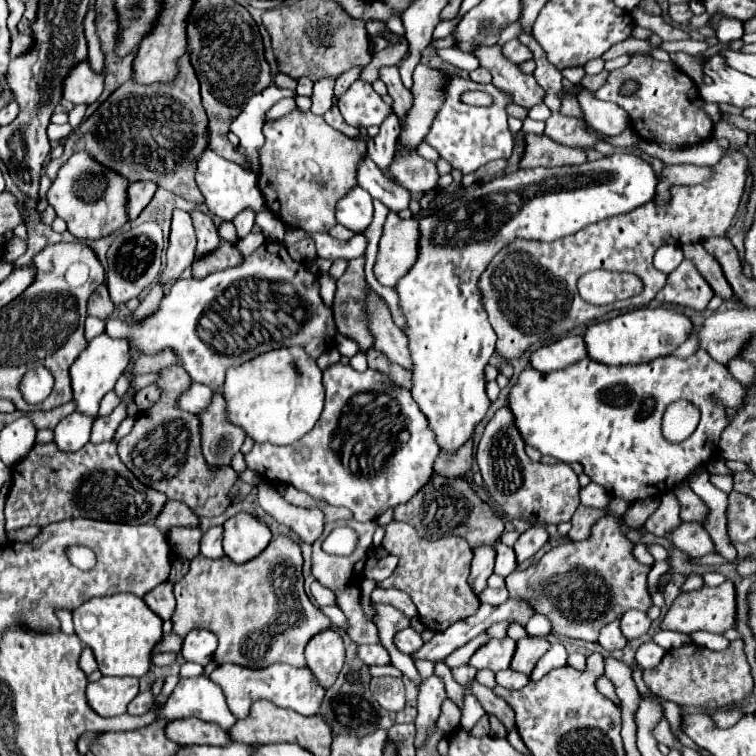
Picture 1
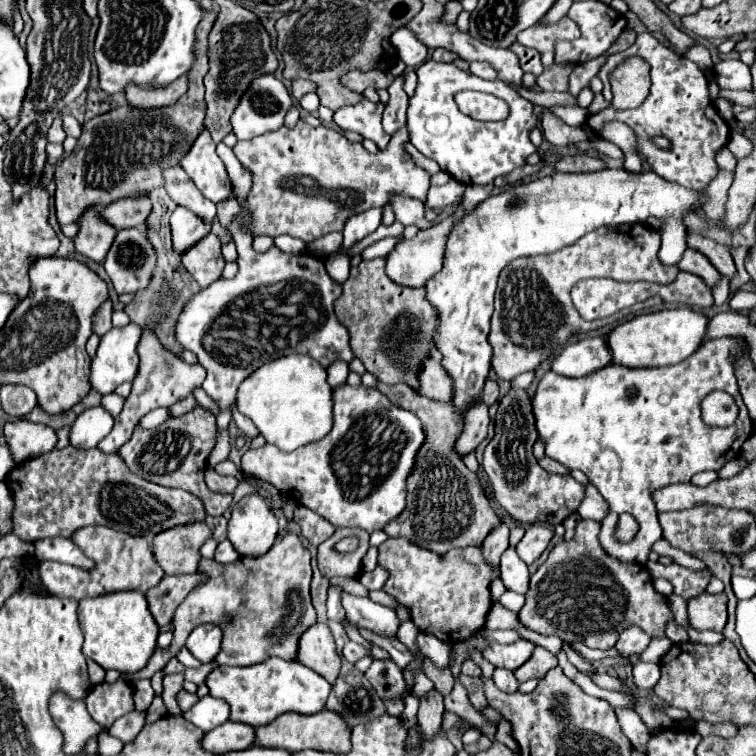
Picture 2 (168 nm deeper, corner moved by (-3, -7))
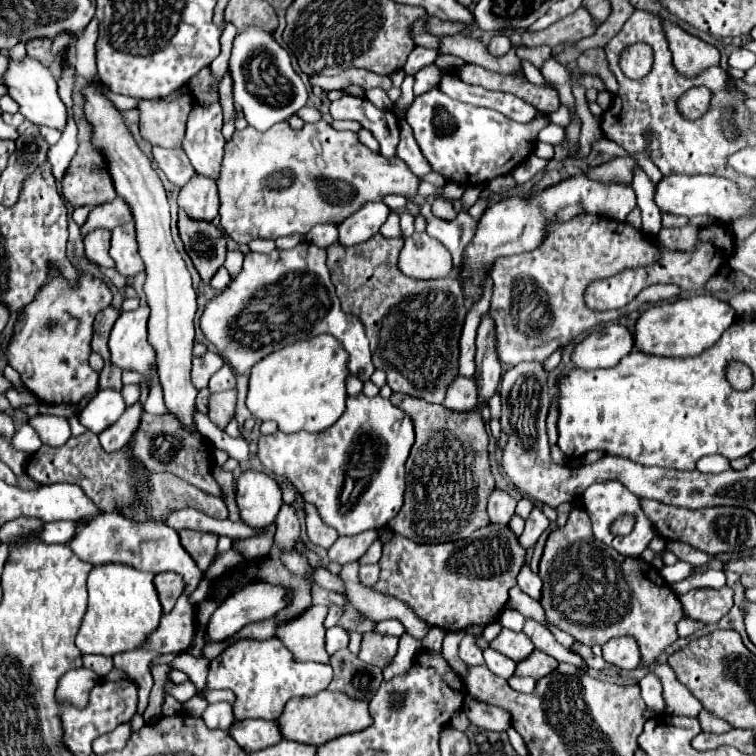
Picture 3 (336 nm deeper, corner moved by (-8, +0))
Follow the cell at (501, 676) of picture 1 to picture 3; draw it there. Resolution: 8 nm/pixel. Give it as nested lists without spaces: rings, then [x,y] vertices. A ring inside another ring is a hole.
[[[487,647],[487,649],[483,651],[483,657],[485,657],[485,665],[487,665],[495,675],[499,675],[499,677],[503,677],[503,679],[509,679],[509,677],[513,675],[513,671],[515,671],[515,661],[511,661],[509,657],[497,653],[497,651],[491,649],[491,647]]]

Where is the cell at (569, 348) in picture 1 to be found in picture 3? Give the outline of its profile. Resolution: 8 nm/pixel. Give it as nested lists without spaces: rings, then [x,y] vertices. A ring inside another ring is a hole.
[[[607,325],[601,331],[589,333],[573,351],[573,363],[581,369],[601,369],[617,365],[635,349],[633,333],[623,325]]]

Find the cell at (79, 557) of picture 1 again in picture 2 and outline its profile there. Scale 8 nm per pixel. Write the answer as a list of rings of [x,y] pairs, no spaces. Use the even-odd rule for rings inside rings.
[[[48,538],[48,540],[36,540],[34,542],[36,548],[36,558],[38,560],[54,560],[54,562],[62,562],[62,564],[70,564],[70,566],[78,566],[80,568],[80,558],[82,558],[82,550],[70,540],[70,538]]]

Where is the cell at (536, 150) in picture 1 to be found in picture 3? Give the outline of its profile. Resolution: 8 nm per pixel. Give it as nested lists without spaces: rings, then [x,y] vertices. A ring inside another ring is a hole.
[[[629,155],[627,157],[615,157],[615,159],[611,159],[599,167],[589,169],[587,177],[595,179],[595,181],[621,181],[623,185],[631,185],[635,167],[639,167],[639,165]]]

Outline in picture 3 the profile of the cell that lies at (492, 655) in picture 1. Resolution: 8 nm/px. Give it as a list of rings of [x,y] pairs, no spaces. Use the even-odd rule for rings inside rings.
[[[503,629],[493,641],[491,647],[513,661],[523,661],[535,647],[525,633],[515,633],[511,629]]]

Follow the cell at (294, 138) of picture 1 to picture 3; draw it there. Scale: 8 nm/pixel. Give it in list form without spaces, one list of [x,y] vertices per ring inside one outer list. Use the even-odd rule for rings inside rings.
[[[323,119],[317,123],[307,123],[299,131],[293,131],[287,121],[277,123],[267,131],[247,127],[243,131],[235,131],[225,145],[221,177],[217,179],[221,197],[221,227],[239,245],[247,245],[257,237],[279,239],[291,233],[305,235],[319,223],[337,225],[345,217],[353,215],[363,203],[381,201],[389,193],[413,197],[417,193],[419,181],[421,179],[415,177],[399,157],[381,157],[381,153],[373,153],[361,145],[357,133],[335,131]]]

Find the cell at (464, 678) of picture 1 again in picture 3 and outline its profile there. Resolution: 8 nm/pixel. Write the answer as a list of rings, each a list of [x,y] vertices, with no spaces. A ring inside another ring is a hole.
[[[465,635],[461,645],[459,645],[459,657],[467,663],[467,665],[481,665],[483,663],[483,655],[481,655],[481,647],[475,643],[473,635]]]

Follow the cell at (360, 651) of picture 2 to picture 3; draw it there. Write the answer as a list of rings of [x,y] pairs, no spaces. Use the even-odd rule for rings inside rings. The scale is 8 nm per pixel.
[[[335,625],[335,627],[327,629],[327,637],[325,637],[325,651],[327,651],[329,655],[333,655],[333,651],[337,651],[337,649],[347,647],[347,643],[349,643],[349,635],[347,635],[347,631],[345,631],[343,627]]]

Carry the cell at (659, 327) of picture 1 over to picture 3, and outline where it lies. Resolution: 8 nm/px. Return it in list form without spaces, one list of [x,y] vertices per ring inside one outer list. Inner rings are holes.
[[[697,295],[689,299],[681,299],[675,303],[655,305],[647,309],[637,325],[635,325],[635,347],[649,355],[663,355],[663,357],[693,357],[703,353],[705,349],[713,347],[715,341],[729,329],[735,321],[735,309],[715,299],[713,295]]]

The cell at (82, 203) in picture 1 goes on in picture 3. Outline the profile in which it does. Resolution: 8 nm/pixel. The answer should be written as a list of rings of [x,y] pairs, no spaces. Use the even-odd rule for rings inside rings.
[[[97,229],[97,231],[89,233],[83,241],[85,255],[101,267],[115,267],[113,259],[109,257],[109,241],[111,241],[111,233],[107,229]]]

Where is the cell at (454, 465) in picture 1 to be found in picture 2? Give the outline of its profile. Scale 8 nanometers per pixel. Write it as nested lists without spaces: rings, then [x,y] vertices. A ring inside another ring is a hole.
[[[484,402],[474,404],[466,416],[464,416],[464,430],[458,436],[456,444],[454,444],[454,452],[458,456],[466,456],[470,452],[476,450],[476,446],[486,438],[486,430],[488,430],[488,406]]]

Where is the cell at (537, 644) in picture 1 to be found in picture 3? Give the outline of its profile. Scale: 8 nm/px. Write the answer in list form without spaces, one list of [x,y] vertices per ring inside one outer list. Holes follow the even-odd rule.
[[[533,651],[527,659],[523,659],[521,663],[517,663],[515,675],[517,677],[533,677],[533,679],[541,679],[545,675],[549,675],[553,669],[557,669],[557,661],[541,651]]]

